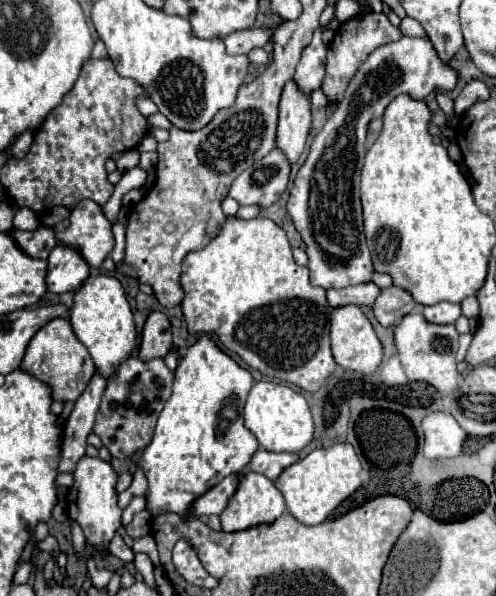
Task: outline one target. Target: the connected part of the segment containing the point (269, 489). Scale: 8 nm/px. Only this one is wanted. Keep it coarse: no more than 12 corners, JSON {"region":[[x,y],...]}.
{"region":[[238,472],[220,514],[224,532],[274,522],[282,492],[264,474]]}

